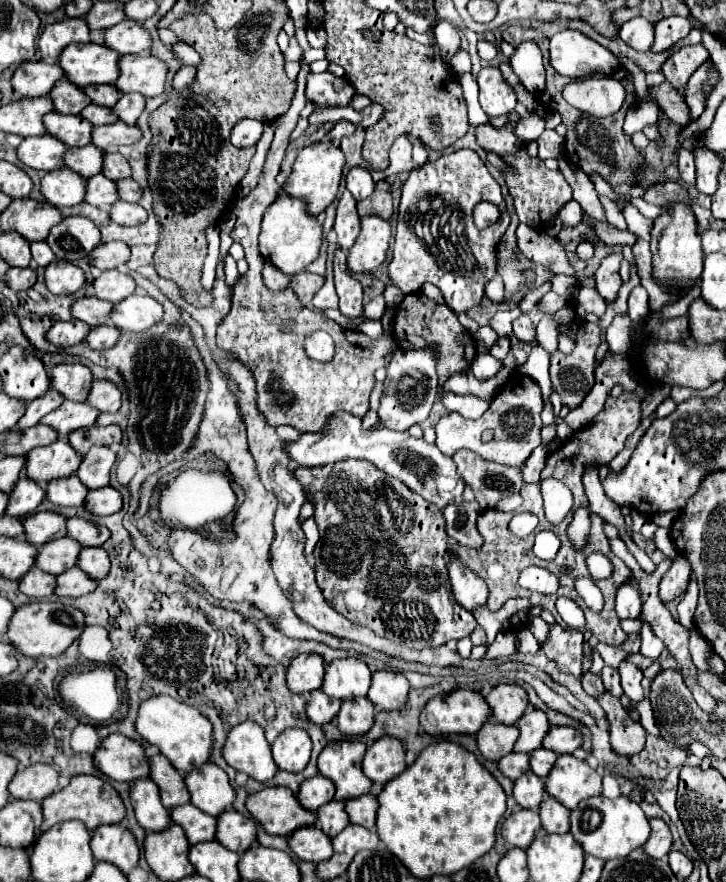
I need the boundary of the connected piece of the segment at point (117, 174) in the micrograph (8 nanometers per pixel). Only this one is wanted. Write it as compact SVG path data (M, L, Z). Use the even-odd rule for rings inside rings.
M104 152L104 164L102 164L102 174L110 180L122 180L132 174L128 168L128 160L118 154L118 152Z

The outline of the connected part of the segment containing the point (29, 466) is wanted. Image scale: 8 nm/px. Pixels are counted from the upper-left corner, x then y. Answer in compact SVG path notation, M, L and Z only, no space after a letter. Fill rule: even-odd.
M58 438L50 446L34 448L32 452L28 452L24 472L30 480L44 486L48 480L72 476L80 460L80 454L68 444L68 440Z

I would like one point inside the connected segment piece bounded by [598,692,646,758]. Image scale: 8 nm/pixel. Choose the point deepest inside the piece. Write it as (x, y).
(627, 737)

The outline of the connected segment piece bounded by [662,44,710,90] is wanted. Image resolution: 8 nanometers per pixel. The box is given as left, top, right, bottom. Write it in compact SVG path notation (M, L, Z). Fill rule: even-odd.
M702 44L696 46L682 46L678 48L664 64L662 64L662 74L666 76L666 80L676 88L676 90L684 90L688 78L692 76L692 72L708 60L708 50Z

